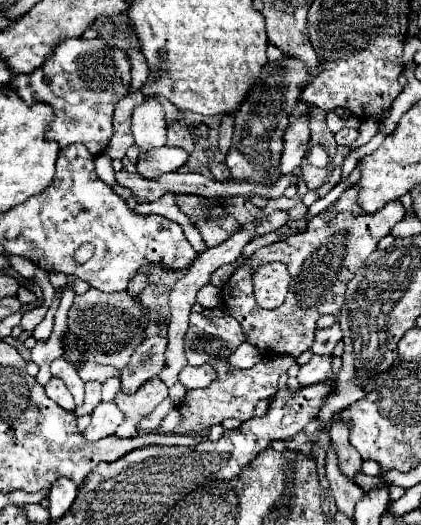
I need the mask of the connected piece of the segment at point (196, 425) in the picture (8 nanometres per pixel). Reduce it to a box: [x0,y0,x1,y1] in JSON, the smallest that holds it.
[175,356,295,436]

